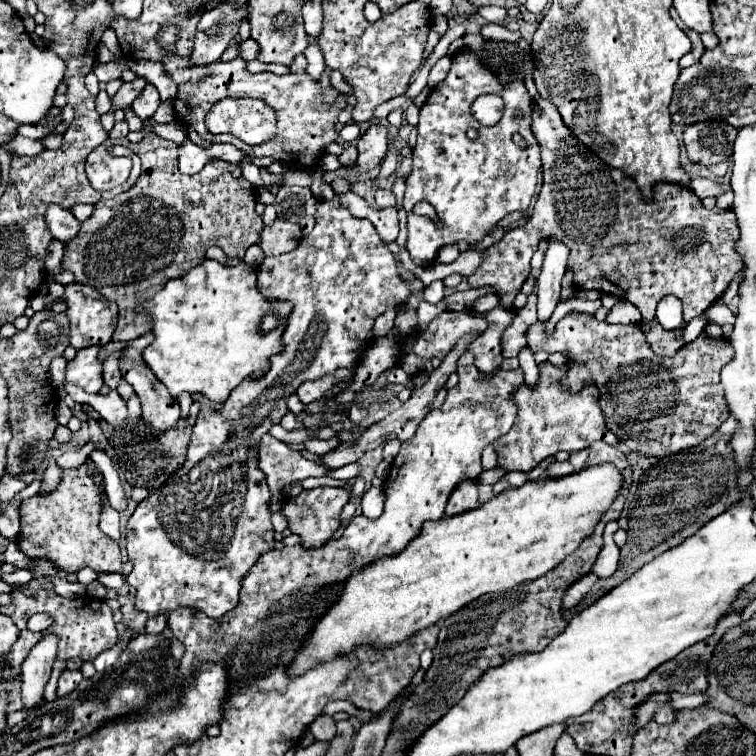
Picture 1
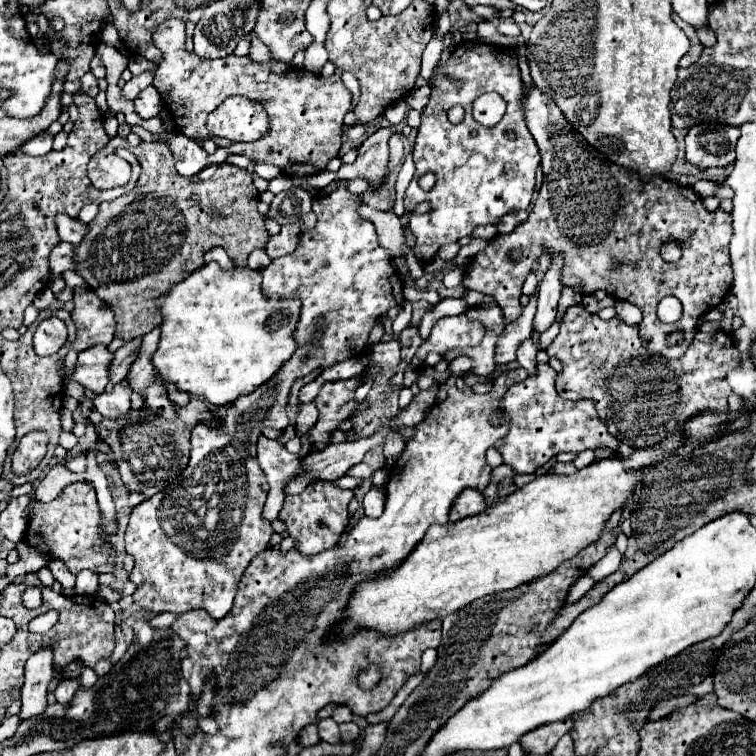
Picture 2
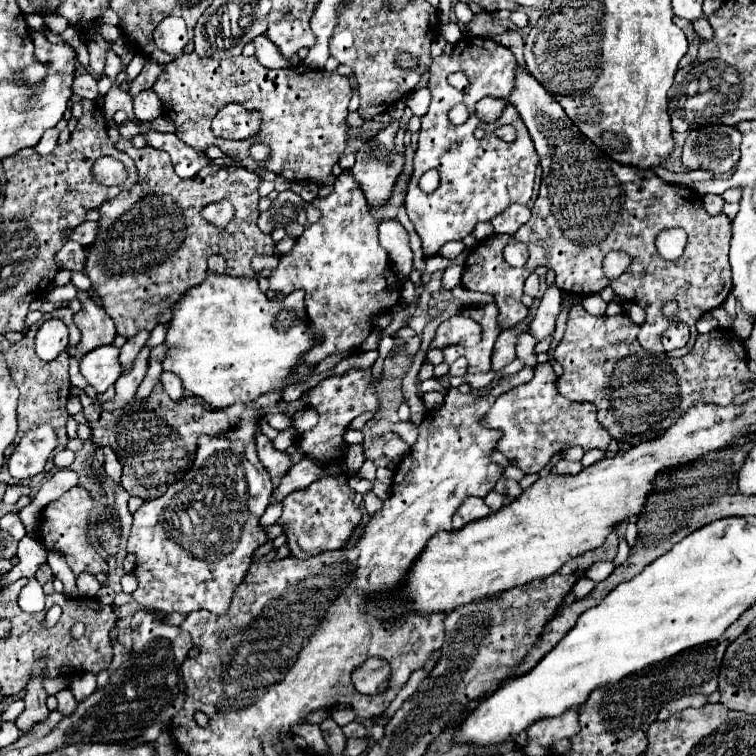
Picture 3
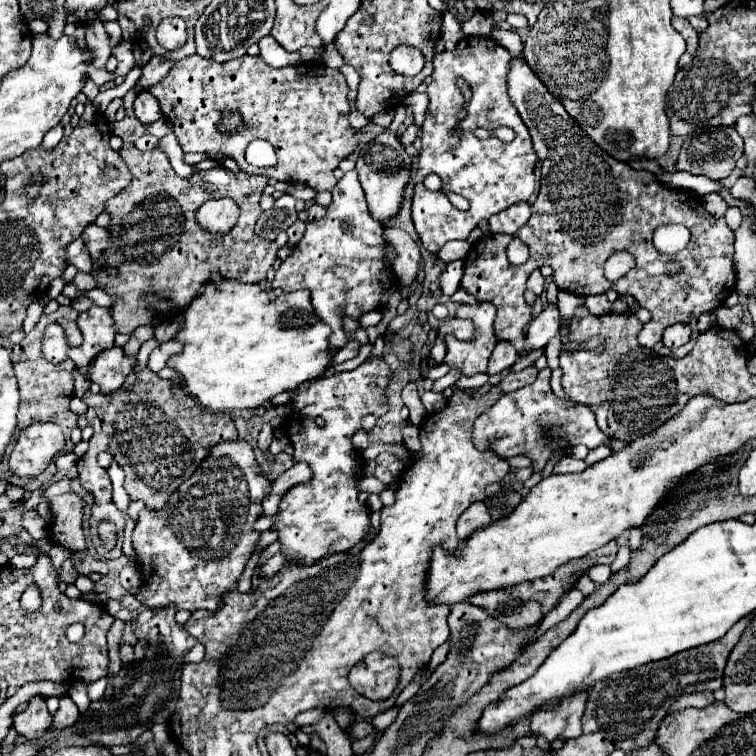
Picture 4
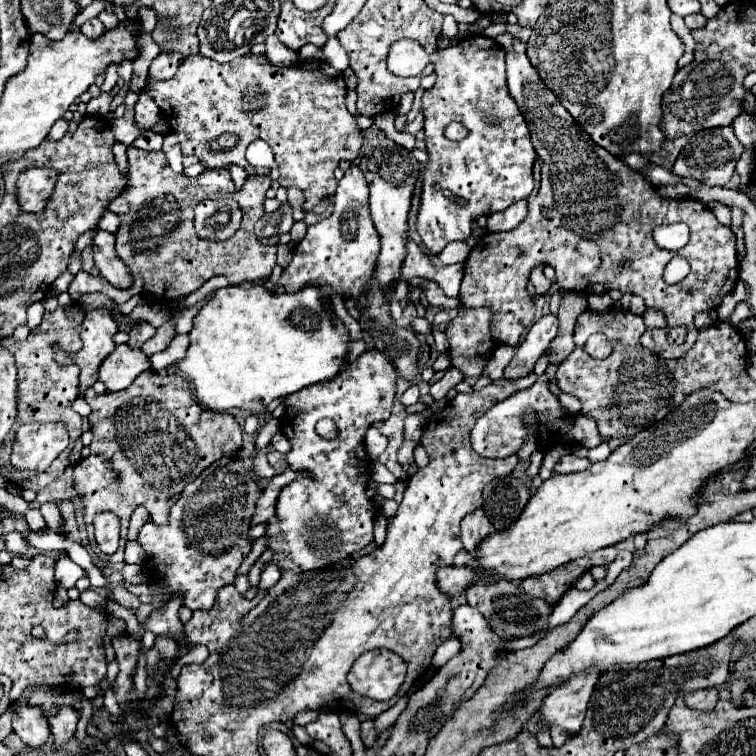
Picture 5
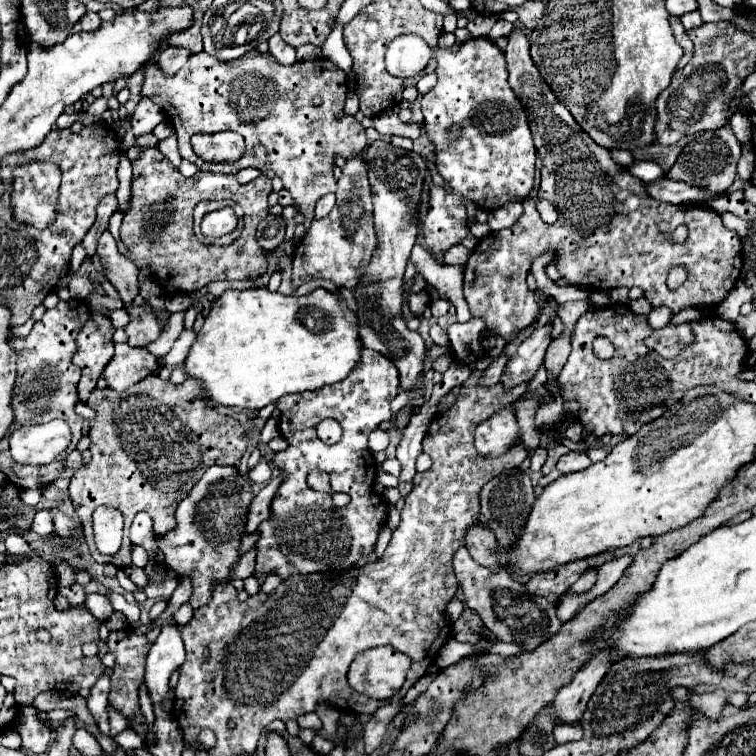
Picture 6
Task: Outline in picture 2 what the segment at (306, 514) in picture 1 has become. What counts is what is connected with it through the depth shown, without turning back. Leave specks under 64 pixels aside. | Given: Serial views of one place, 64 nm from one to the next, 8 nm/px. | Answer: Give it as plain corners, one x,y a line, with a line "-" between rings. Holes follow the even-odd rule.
314,482
302,494
286,496
280,520
286,524
286,532
294,540
294,548
302,556
312,556
322,550
334,548
352,518
352,514
348,512
352,498
352,490
342,490
332,482

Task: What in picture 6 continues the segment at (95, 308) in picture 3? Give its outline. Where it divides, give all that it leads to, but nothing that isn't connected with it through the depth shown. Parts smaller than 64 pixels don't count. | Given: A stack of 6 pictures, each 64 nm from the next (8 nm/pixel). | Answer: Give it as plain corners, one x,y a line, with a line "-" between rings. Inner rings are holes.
92,314
78,334
78,350
72,362
82,370
82,378
78,382
80,402
88,402
88,396
96,388
102,370
114,356
112,334
114,326
110,324
110,318
102,314

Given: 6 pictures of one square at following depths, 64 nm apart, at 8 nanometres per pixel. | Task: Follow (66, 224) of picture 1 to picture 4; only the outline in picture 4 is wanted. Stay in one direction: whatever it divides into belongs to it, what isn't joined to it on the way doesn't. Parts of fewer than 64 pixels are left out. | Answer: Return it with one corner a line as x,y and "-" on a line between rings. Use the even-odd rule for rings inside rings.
90,224
90,226
82,232
82,240
86,242
86,246
88,246
88,250
90,250
94,262
98,262
98,258
102,256
102,252
108,248
108,246
106,246
108,240
110,240
108,234
110,234
110,232
108,232
106,228
100,228
100,226
96,226
96,224

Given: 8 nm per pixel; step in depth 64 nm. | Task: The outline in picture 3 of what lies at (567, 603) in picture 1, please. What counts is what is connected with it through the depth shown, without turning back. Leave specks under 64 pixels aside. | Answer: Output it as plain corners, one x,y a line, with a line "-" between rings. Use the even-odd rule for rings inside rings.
582,576
576,584
574,584
574,594
576,594
576,598
584,598
584,596
588,596
592,590
594,590
594,582
590,580
590,578
586,578
586,576

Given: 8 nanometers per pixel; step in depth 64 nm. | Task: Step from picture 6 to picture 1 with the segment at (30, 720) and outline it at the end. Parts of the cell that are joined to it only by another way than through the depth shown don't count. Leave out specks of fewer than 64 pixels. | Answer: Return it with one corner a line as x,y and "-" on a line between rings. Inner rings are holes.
46,634
22,664
22,704
32,710
44,704
44,686
50,680
52,664
56,660
58,636

